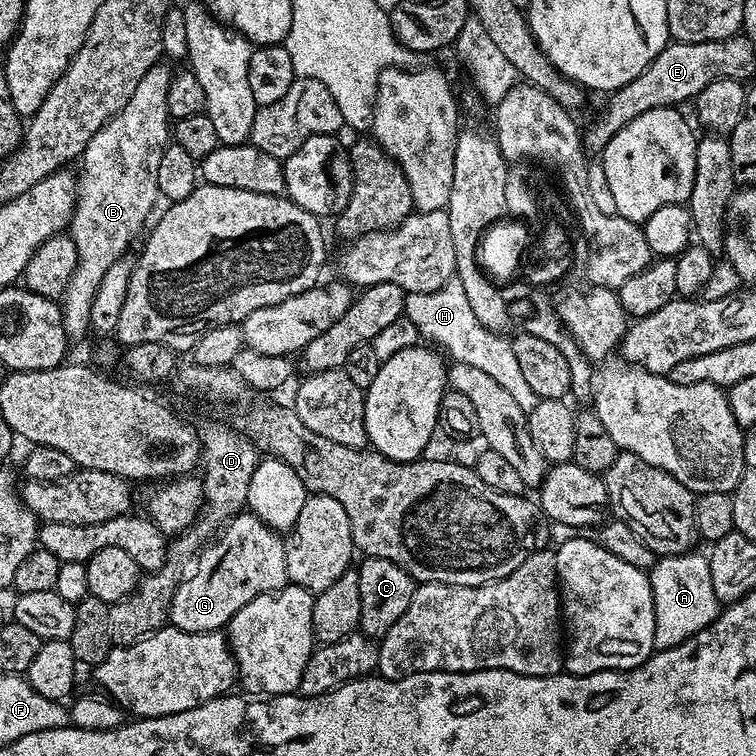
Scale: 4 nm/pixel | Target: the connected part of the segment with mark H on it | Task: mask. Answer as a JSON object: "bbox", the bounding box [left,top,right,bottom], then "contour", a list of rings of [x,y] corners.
{"bbox":[404,276,539,413],"contour":[[[453,276],[436,291],[407,293],[404,313],[414,323],[423,339],[437,344],[455,363],[474,366],[484,371],[510,393],[524,412],[530,413],[536,408],[539,396],[527,384],[518,362],[515,361],[511,339],[482,326],[467,301],[466,290],[460,279]]]}

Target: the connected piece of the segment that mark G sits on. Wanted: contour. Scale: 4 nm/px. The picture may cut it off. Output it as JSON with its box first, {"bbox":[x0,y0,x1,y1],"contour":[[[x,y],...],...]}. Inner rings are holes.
{"bbox":[168,510,288,632],"contour":[[[244,510],[233,516],[196,557],[194,567],[185,575],[170,602],[168,618],[171,627],[183,632],[218,632],[227,629],[234,614],[246,602],[258,598],[258,594],[284,588],[288,583],[281,533]]]}

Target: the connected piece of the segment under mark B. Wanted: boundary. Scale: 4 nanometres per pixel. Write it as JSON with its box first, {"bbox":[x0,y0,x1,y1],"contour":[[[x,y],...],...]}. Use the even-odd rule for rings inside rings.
{"bbox":[60,62,174,342],"contour":[[[161,62],[146,70],[142,82],[138,82],[134,94],[130,94],[130,102],[126,102],[126,106],[122,106],[122,110],[118,110],[118,114],[114,114],[114,118],[90,138],[78,161],[76,205],[70,225],[70,235],[76,247],[76,265],[60,304],[69,341],[76,342],[89,335],[92,325],[90,306],[94,306],[94,294],[98,294],[106,270],[117,264],[127,253],[124,251],[132,239],[140,231],[145,231],[148,215],[160,196],[158,165],[170,143],[166,90],[170,90],[174,75],[173,69],[168,69],[166,64]]]}

